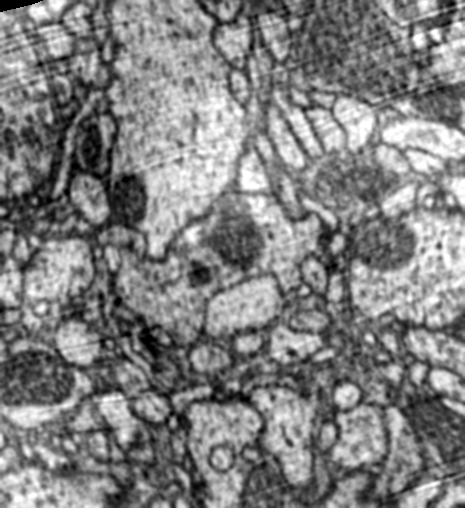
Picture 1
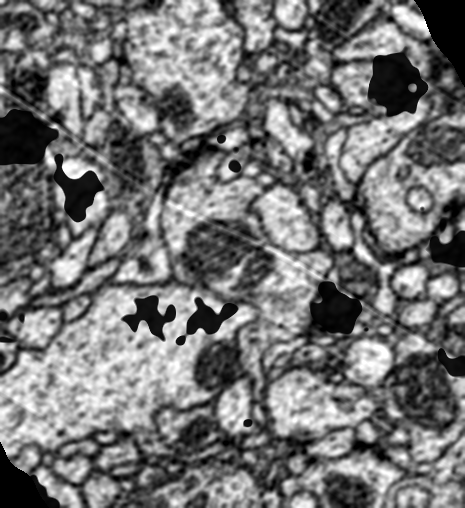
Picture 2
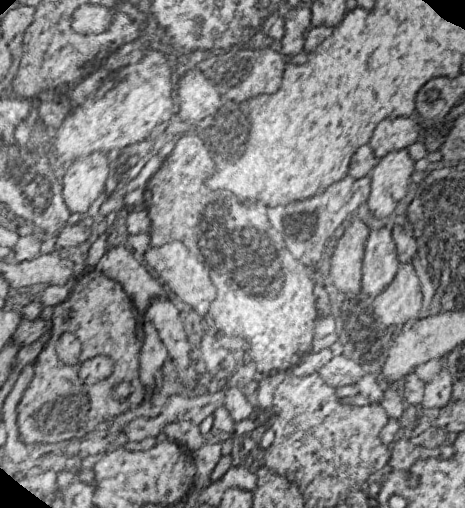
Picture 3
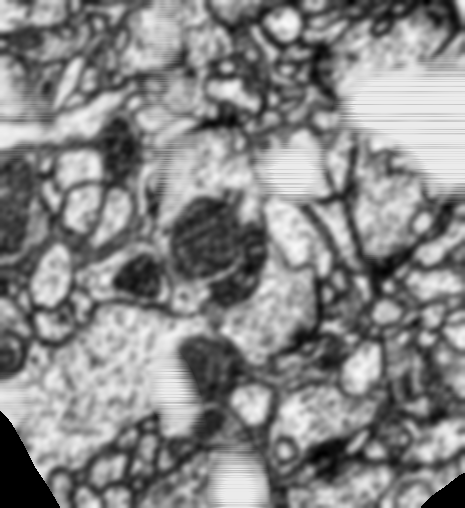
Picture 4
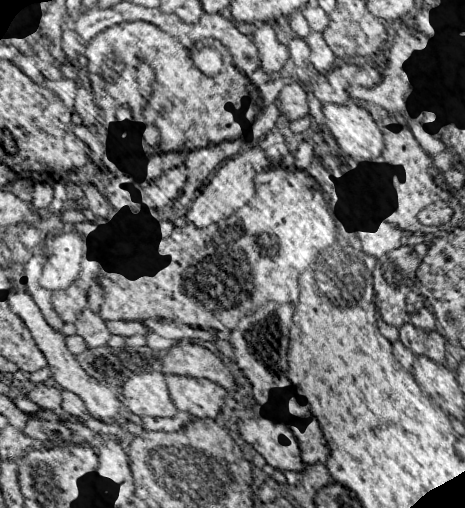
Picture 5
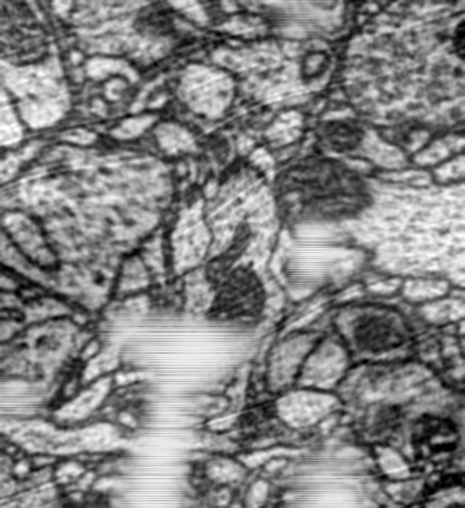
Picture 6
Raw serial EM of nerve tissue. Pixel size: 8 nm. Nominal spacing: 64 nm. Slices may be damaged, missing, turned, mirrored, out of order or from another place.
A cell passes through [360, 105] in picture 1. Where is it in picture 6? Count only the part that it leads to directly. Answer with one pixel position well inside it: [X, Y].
[298, 409]

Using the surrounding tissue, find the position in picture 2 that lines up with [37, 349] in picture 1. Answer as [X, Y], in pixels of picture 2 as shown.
[391, 396]

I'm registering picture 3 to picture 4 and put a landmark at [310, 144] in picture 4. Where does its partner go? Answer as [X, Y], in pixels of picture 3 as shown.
[182, 376]

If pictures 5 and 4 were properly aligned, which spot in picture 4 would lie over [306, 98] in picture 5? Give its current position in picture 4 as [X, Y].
[383, 324]

